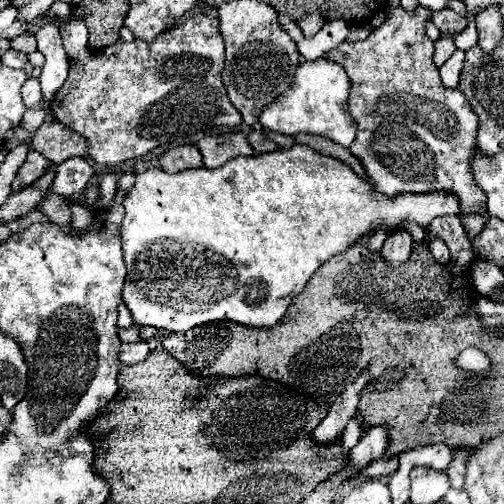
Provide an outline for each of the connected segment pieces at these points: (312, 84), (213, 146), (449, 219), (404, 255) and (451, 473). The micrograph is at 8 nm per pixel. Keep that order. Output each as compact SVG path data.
M325 58L303 62L295 72L295 80L291 88L261 110L259 124L263 126L263 130L291 134L291 136L299 132L321 134L349 148L357 132L357 122L351 118L345 102L349 96L349 88L351 88L351 82L339 64Z
M229 132L219 136L205 136L197 142L207 168L219 168L235 156L253 156L253 148L243 132Z
M441 216L441 218L433 220L429 224L427 240L433 236L441 236L445 240L447 248L451 250L455 266L465 266L475 258L473 248L469 246L469 240L467 240L465 230L461 226L461 220L457 216L445 216L445 218Z
M395 230L383 244L381 248L381 256L385 260L407 260L409 254L413 250L413 238L407 230Z
M455 452L455 458L451 460L449 468L447 468L447 476L449 476L449 482L453 488L463 488L463 482L465 482L465 458L467 454L465 452Z

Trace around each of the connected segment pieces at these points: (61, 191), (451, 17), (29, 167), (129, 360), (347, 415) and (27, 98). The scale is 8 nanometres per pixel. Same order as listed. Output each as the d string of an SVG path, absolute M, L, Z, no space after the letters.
M81 156L69 158L57 166L51 192L71 198L73 194L79 194L87 188L87 182L91 180L91 176L93 176L93 168L85 158Z
M453 10L435 12L433 22L441 30L441 34L447 34L447 36L455 36L467 28L467 18L463 18L463 14Z
M31 150L31 152L27 154L25 164L19 168L19 172L17 172L17 176L15 176L13 184L11 184L11 190L17 192L17 190L27 188L27 186L33 184L37 178L41 178L41 176L47 172L49 166L51 166L51 160L47 160L41 152Z
M129 342L129 344L121 344L121 364L129 366L129 364L137 364L143 362L149 356L149 346L147 342Z
M363 372L361 376L355 378L355 382L351 382L341 396L333 402L333 406L329 408L327 416L323 418L323 422L313 430L313 438L321 444L337 440L345 428L345 424L353 418L353 414L357 412L357 404L359 404L359 394L363 390L363 386L369 382L369 372Z
M27 78L27 82L21 86L21 96L25 106L37 106L41 102L41 88L37 78Z

